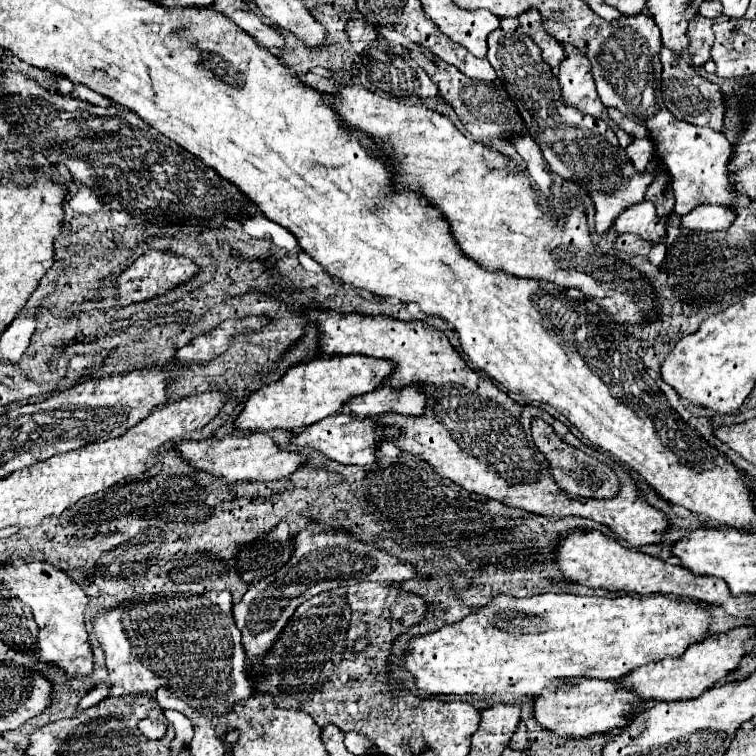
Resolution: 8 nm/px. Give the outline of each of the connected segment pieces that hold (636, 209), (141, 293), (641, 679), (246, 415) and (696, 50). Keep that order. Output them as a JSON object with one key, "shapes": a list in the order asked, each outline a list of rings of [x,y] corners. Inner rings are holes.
{"shapes":[[[[642,201],[622,213],[616,219],[614,229],[618,233],[634,233],[648,243],[662,243],[666,237],[666,223],[658,219],[656,209],[650,201]]],[[[146,251],[128,269],[124,269],[118,275],[118,287],[116,287],[116,291],[120,295],[118,307],[130,305],[134,301],[144,301],[144,299],[150,299],[154,295],[162,295],[168,289],[172,289],[174,285],[178,285],[182,281],[188,281],[196,271],[198,271],[198,265],[192,263],[192,259],[176,257],[176,255],[162,253],[162,251]]],[[[736,627],[722,635],[708,635],[700,643],[690,645],[682,657],[668,657],[658,663],[642,665],[630,673],[626,673],[618,683],[632,695],[648,701],[682,701],[682,699],[696,699],[714,683],[722,681],[730,671],[734,671],[744,653],[754,651],[750,627]]],[[[318,355],[314,359],[306,359],[298,365],[292,365],[278,381],[272,381],[260,387],[258,391],[250,393],[244,409],[234,421],[234,427],[242,431],[304,429],[328,415],[338,413],[340,407],[350,397],[374,391],[390,375],[390,369],[392,369],[390,361],[364,355],[340,355],[340,357]]],[[[696,15],[690,23],[688,23],[688,31],[686,31],[688,39],[690,39],[690,61],[694,67],[704,67],[704,63],[710,59],[710,49],[714,43],[714,33],[712,33],[712,19],[706,19],[702,15]]]]}

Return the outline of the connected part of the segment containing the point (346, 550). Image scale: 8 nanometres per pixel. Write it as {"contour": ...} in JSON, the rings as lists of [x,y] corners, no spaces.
{"contour":[[[318,524],[309,526],[310,529],[302,531],[294,539],[294,553],[290,561],[274,575],[252,585],[248,593],[234,605],[234,619],[238,623],[238,629],[242,631],[244,651],[252,661],[256,677],[258,677],[256,659],[272,647],[272,641],[278,637],[278,633],[282,631],[282,627],[286,625],[286,621],[300,603],[308,601],[310,597],[322,591],[354,585],[360,581],[386,579],[392,583],[400,583],[410,577],[416,577],[416,569],[406,561],[400,561],[372,545],[348,539],[348,535],[344,535],[342,531],[328,529]]]}

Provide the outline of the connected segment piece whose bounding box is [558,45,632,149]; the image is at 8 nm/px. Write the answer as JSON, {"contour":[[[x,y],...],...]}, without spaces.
{"contour":[[[564,45],[564,53],[566,53],[566,59],[560,63],[560,71],[558,71],[562,101],[568,107],[576,107],[582,113],[590,113],[592,117],[607,121],[612,129],[616,129],[620,147],[626,149],[632,139],[630,135],[622,133],[614,125],[614,121],[610,121],[608,111],[602,105],[594,87],[594,79],[590,75],[590,61],[586,59],[586,55],[582,55],[580,49],[572,45]]]}

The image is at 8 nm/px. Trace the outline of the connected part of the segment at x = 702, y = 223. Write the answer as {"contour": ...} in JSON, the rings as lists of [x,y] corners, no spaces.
{"contour":[[[698,205],[694,211],[682,217],[682,227],[686,229],[700,229],[700,231],[726,231],[736,213],[728,207],[718,205]]]}

